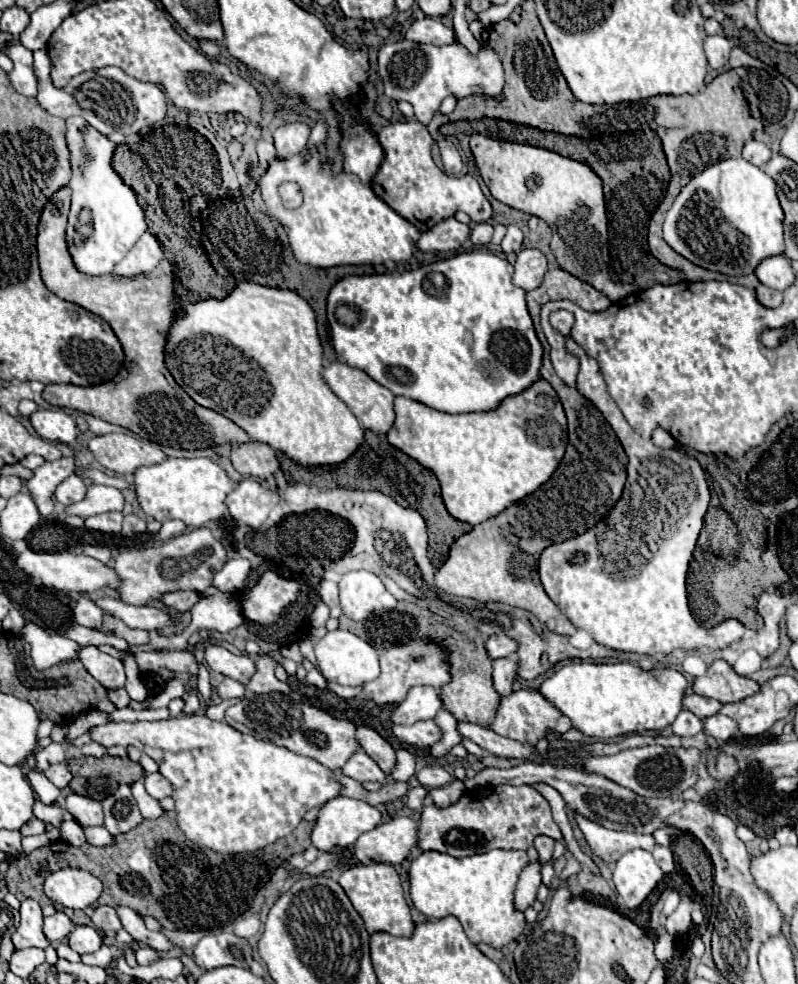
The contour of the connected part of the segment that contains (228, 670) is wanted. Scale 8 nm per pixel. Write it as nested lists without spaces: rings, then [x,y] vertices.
[[[209,646],[205,650],[205,662],[209,664],[209,668],[213,672],[219,672],[233,680],[239,680],[243,684],[247,684],[255,672],[255,662],[249,656],[231,654],[223,646]]]

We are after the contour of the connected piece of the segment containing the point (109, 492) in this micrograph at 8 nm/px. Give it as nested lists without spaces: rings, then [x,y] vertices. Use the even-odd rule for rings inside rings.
[[[91,486],[85,494],[85,498],[77,504],[69,504],[65,506],[65,514],[67,516],[81,516],[81,518],[89,518],[95,514],[103,514],[103,512],[111,512],[111,510],[123,510],[123,494],[117,488],[109,488],[109,486]]]

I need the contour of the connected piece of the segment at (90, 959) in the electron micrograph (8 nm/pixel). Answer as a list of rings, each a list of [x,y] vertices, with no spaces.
[[[101,946],[97,952],[93,954],[85,954],[81,956],[81,962],[85,964],[91,964],[91,966],[101,966],[101,968],[107,968],[109,964],[113,964],[117,958],[125,956],[125,952],[117,946]]]

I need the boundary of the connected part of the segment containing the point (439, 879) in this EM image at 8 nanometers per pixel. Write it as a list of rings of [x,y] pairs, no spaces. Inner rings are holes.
[[[433,850],[421,852],[409,868],[409,894],[415,908],[427,918],[437,920],[453,914],[473,944],[483,942],[503,948],[517,940],[525,928],[525,916],[515,908],[513,896],[517,878],[527,864],[527,852],[521,850],[493,850],[467,858],[453,858]]]

